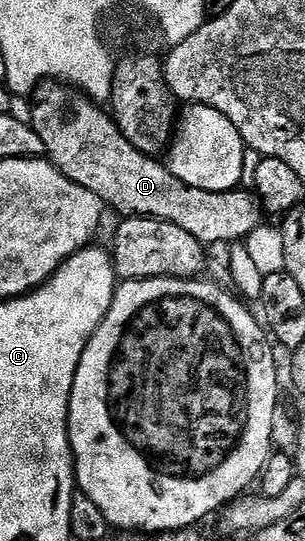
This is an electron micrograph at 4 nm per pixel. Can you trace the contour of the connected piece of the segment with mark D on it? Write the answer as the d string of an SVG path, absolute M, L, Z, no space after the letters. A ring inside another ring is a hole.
M44 80L30 97L31 129L45 142L46 159L65 178L77 186L85 186L108 209L120 217L148 216L173 222L181 230L189 230L204 246L230 246L246 241L261 227L261 205L247 190L214 192L186 185L171 173L162 159L146 156L117 126L114 115L79 89L57 80Z

